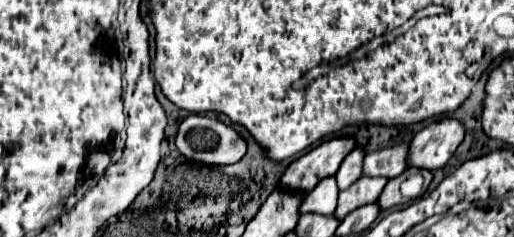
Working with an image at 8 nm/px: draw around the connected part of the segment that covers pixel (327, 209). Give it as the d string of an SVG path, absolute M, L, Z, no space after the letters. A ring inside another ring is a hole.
M326 177L322 179L316 189L312 189L302 205L300 205L300 215L304 213L320 213L320 215L332 215L336 209L336 201L338 201L338 189L336 189L336 179L334 177Z

